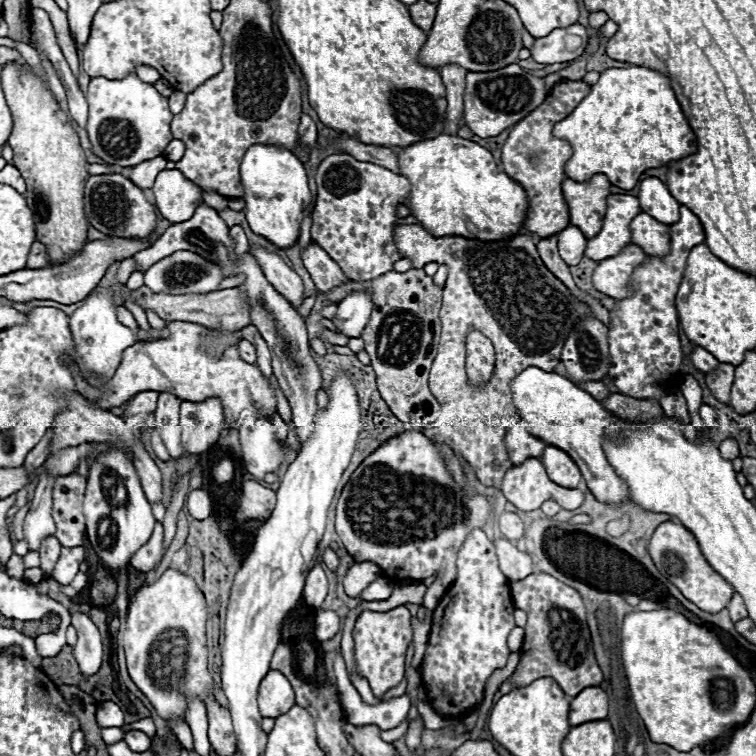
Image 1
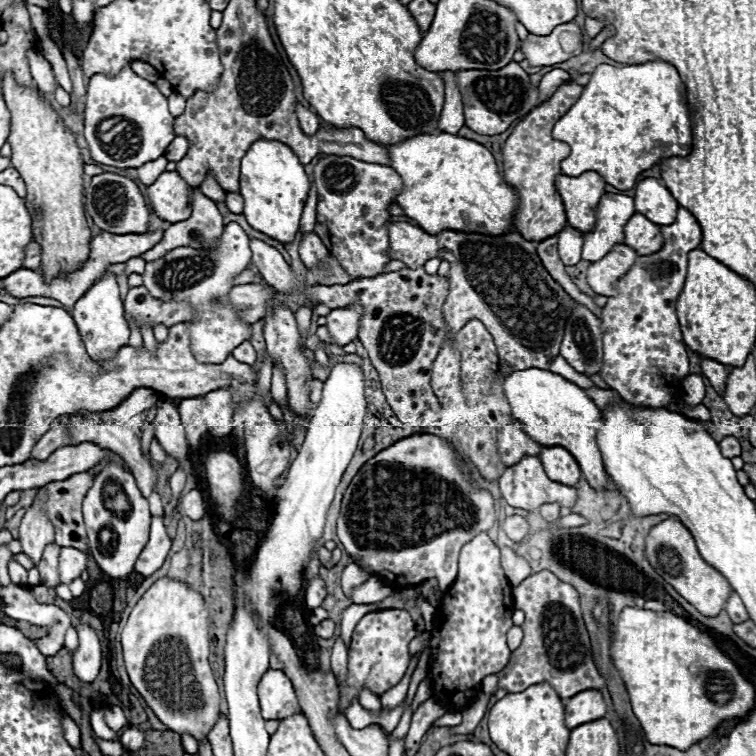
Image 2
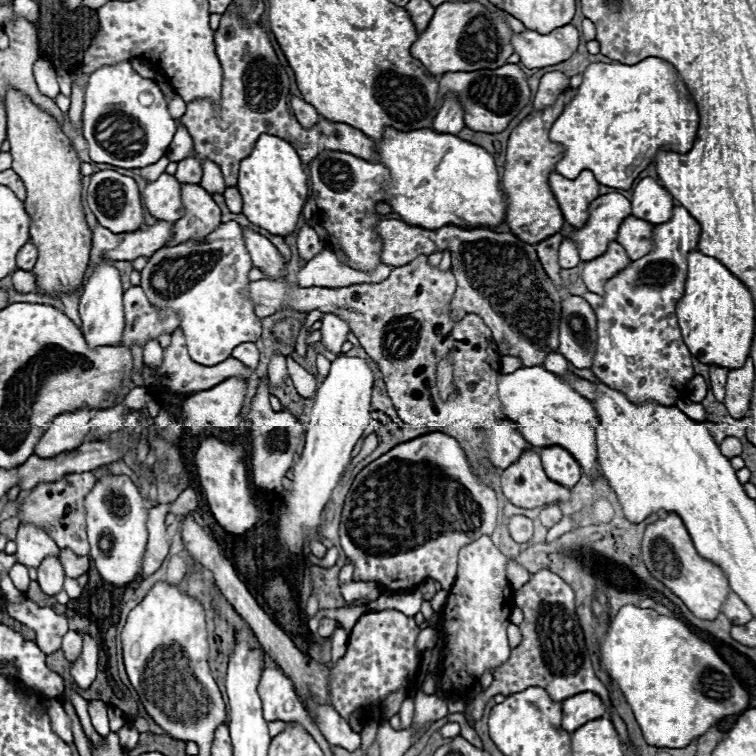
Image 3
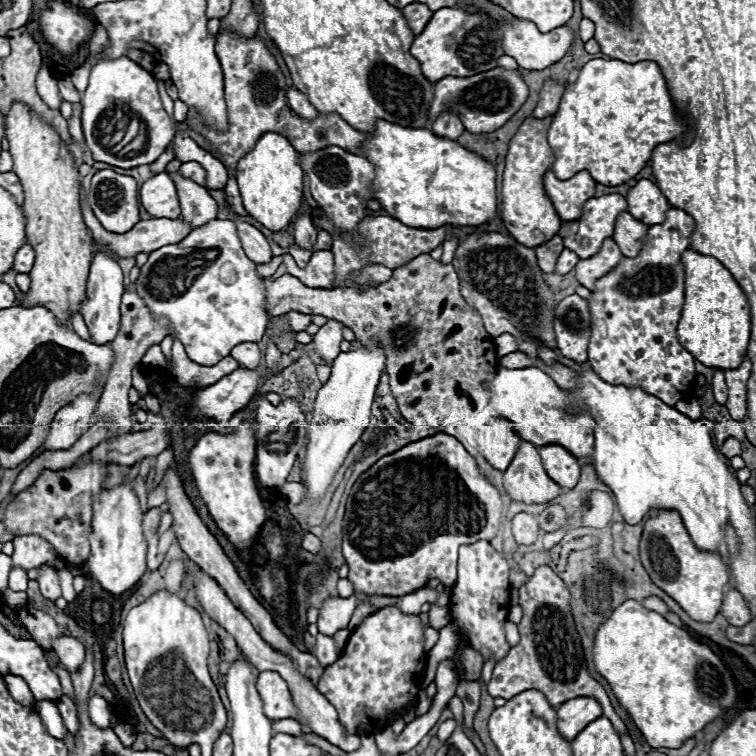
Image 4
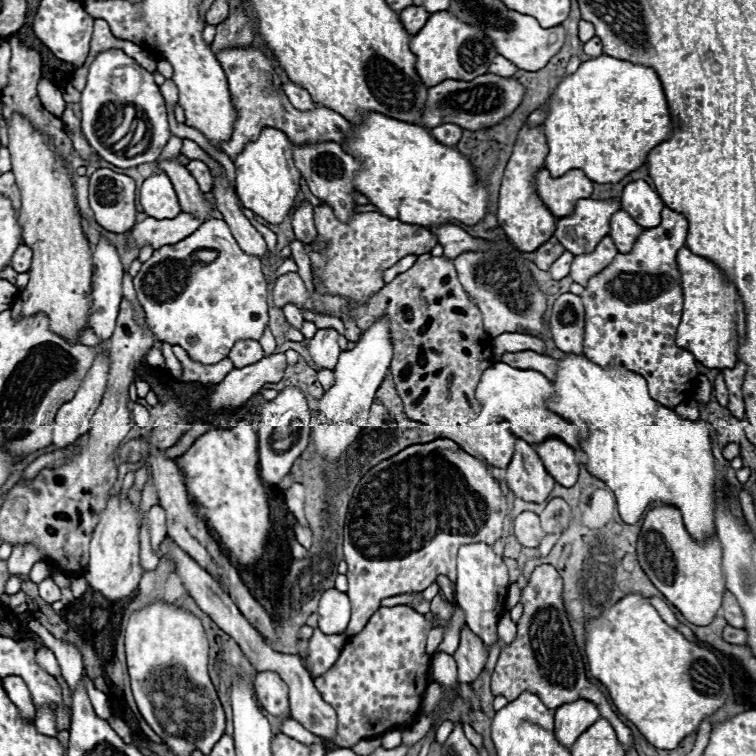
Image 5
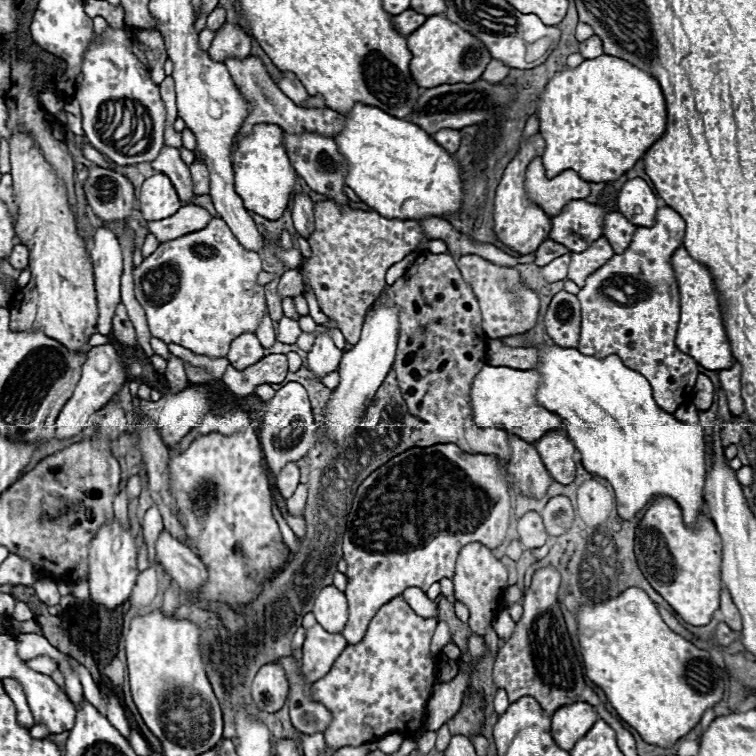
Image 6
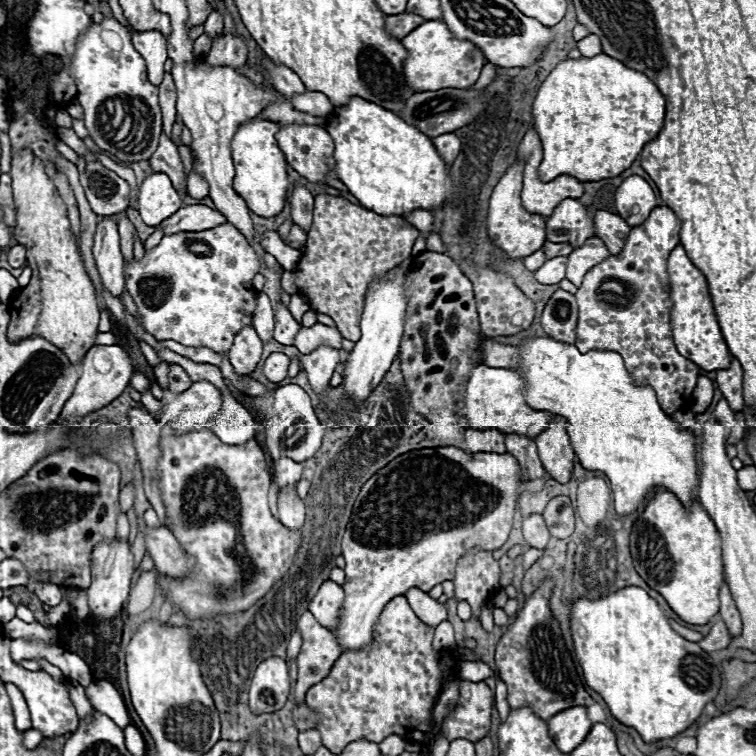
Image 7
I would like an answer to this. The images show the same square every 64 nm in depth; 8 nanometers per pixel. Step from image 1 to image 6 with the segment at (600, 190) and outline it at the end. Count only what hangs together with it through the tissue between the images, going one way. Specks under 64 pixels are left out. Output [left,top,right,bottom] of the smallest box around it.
[526,158,590,216]

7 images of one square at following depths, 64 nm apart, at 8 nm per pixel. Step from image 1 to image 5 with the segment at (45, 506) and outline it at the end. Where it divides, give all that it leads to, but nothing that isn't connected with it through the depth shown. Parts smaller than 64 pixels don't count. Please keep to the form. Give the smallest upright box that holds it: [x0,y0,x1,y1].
[6,546,44,580]

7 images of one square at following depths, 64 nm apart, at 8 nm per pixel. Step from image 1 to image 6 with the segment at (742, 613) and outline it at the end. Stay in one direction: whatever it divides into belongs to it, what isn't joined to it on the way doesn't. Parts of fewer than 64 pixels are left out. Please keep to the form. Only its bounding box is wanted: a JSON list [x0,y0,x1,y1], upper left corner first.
[720,588,742,632]

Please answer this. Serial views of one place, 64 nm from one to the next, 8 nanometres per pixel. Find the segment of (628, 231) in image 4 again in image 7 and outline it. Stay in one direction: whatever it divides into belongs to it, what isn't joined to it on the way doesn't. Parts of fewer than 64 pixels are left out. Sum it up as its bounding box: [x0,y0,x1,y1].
[594,210,632,254]

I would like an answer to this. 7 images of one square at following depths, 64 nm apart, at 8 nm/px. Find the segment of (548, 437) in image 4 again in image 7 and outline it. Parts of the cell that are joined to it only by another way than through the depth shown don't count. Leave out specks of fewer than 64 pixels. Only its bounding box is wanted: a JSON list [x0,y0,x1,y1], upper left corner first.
[460,364,552,438]

